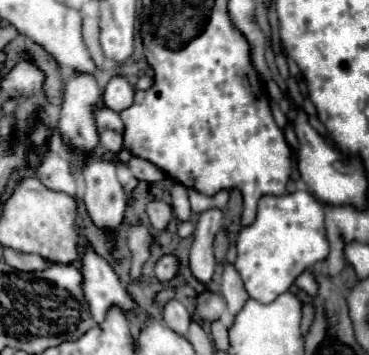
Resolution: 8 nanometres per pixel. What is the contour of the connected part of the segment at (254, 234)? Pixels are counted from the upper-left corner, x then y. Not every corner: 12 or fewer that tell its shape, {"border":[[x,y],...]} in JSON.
{"border":[[309,191],[259,201],[235,269],[271,303],[329,255]]}

